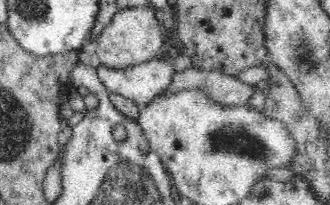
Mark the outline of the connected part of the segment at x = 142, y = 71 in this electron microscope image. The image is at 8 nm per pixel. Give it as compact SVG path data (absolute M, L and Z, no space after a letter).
M161 55L124 69L110 69L101 64L96 69L108 92L116 92L140 107L165 91L176 74L173 60Z

